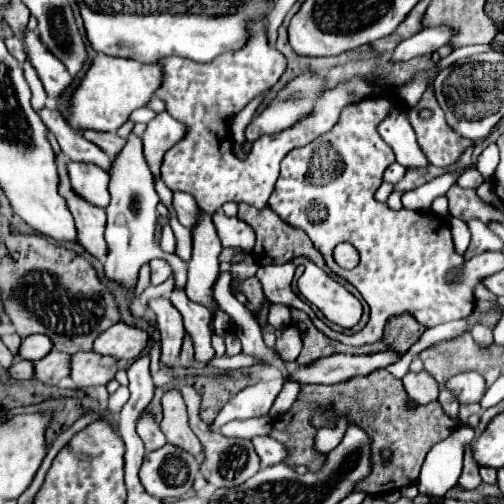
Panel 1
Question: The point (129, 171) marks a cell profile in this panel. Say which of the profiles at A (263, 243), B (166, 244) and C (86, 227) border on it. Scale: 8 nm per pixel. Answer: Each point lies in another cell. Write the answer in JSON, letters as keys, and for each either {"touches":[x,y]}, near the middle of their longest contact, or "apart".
{"A":"apart","B":{"touches":[159,246]},"C":{"touches":[105,236]}}

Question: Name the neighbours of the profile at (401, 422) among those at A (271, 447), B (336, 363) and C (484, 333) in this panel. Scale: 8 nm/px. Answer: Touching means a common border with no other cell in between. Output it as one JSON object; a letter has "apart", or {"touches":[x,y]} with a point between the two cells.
{"A":{"touches":[284,446]},"B":{"touches":[345,380]},"C":"apart"}

